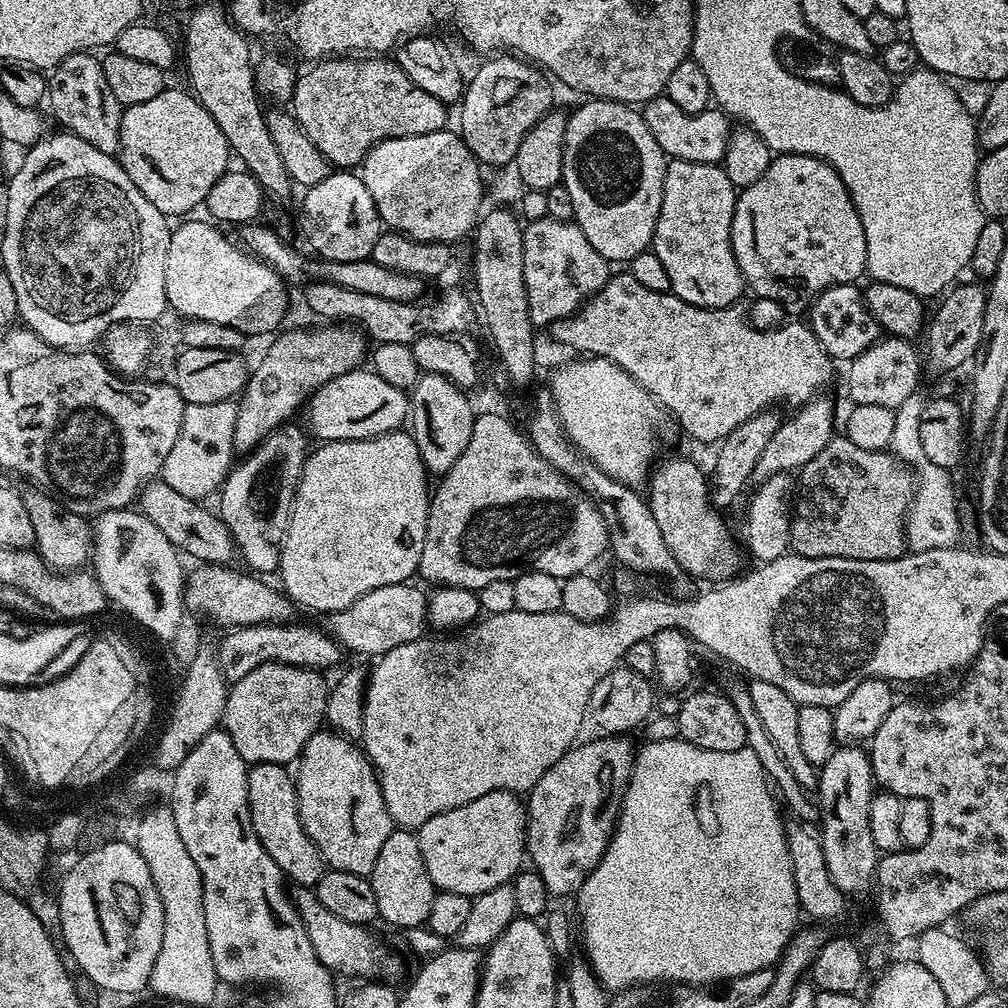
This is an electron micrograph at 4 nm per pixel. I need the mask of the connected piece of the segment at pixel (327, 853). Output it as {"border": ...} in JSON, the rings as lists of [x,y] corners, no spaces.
{"border":[[[335,730],[315,732],[298,757],[294,783],[304,832],[320,851],[325,865],[338,872],[371,877],[378,850],[390,838],[394,825],[368,757]]]}

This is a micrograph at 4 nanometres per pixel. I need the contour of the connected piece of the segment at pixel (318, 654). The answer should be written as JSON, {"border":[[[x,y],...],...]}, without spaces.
{"border":[[[285,622],[282,624],[255,624],[245,628],[233,628],[225,631],[224,641],[216,652],[216,660],[224,679],[235,682],[246,678],[250,670],[263,664],[293,664],[299,668],[325,670],[332,668],[340,660],[342,649],[327,631],[311,628],[308,624]]]}

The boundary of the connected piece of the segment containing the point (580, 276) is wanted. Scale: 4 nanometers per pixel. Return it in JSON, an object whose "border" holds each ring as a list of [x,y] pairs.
{"border":[[[543,216],[537,220],[527,221],[524,229],[524,277],[526,278],[526,294],[528,295],[528,305],[530,306],[530,318],[533,325],[537,329],[547,329],[555,322],[555,320],[566,320],[569,316],[573,316],[581,304],[588,299],[589,296],[593,296],[602,285],[604,285],[610,275],[609,261],[602,258],[602,254],[598,254],[598,250],[594,250],[594,246],[590,246],[590,242],[586,242],[586,234],[582,234],[580,227],[576,225],[572,220],[560,221],[556,220],[552,216]]]}

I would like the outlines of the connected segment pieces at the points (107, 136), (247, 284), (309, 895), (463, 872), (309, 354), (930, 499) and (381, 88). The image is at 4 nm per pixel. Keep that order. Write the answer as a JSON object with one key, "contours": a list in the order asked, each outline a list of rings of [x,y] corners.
{"contours":[[[[85,50],[75,52],[65,58],[65,60],[54,69],[50,79],[46,84],[46,100],[52,103],[52,112],[56,115],[56,120],[61,129],[73,132],[82,142],[90,142],[94,150],[102,150],[102,154],[116,156],[120,150],[120,113],[122,106],[118,98],[114,98],[114,93],[106,83],[103,63],[99,59],[95,60],[91,51]]],[[[196,218],[185,219],[172,228],[170,250],[166,250],[169,309],[173,313],[176,311],[180,318],[230,326],[247,335],[276,332],[283,325],[287,312],[289,285],[269,264],[253,256],[235,239],[228,240],[223,227],[207,219],[192,219]]],[[[299,886],[291,889],[290,895],[302,922],[306,926],[306,934],[310,934],[310,946],[314,946],[314,954],[328,968],[329,972],[339,974],[345,972],[356,978],[371,978],[376,982],[396,982],[404,972],[404,964],[400,956],[392,952],[388,944],[383,944],[374,933],[363,924],[351,924],[326,910],[322,902],[318,902],[315,891]]],[[[491,792],[482,794],[482,798],[474,798],[474,802],[466,802],[466,806],[458,806],[454,810],[446,810],[430,822],[426,822],[418,830],[422,862],[426,862],[426,870],[432,879],[432,885],[442,892],[466,894],[474,897],[486,894],[486,890],[494,890],[494,886],[509,883],[516,873],[521,871],[526,860],[528,842],[528,810],[525,801],[514,792]]],[[[328,322],[324,328],[309,326],[307,328],[293,328],[279,333],[274,346],[265,354],[263,363],[257,369],[250,372],[244,391],[236,404],[236,425],[234,426],[235,451],[240,454],[253,452],[255,448],[281,427],[290,416],[296,412],[296,407],[303,405],[326,382],[338,378],[338,374],[346,374],[352,368],[359,368],[365,363],[366,348],[364,352],[364,340],[366,336],[359,327],[347,322]]],[[[917,394],[906,398],[900,408],[895,409],[894,426],[890,451],[896,459],[908,465],[918,477],[918,487],[912,498],[912,507],[908,510],[908,519],[904,526],[906,544],[911,551],[925,552],[935,548],[950,548],[957,543],[956,536],[961,535],[961,512],[956,510],[956,488],[952,485],[953,473],[942,466],[934,466],[926,453],[922,451],[922,441],[918,438],[918,422],[922,418],[926,400]]],[[[345,54],[325,58],[309,68],[312,69],[305,76],[303,73],[297,79],[296,89],[292,91],[290,112],[295,116],[300,129],[310,138],[310,142],[314,142],[314,146],[322,150],[329,164],[337,169],[352,170],[363,165],[368,151],[383,140],[445,131],[449,105],[434,98],[434,94],[426,94],[422,86],[414,86],[414,82],[410,82],[395,59],[380,54]]]]}

